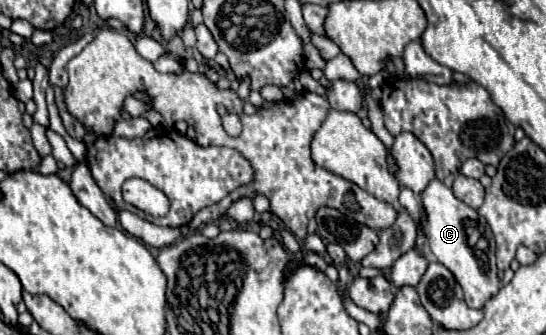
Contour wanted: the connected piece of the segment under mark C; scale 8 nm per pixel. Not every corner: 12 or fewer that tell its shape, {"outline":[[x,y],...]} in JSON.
{"outline":[[438,179],[420,201],[434,257],[466,305],[500,291],[496,245],[476,209]]}

